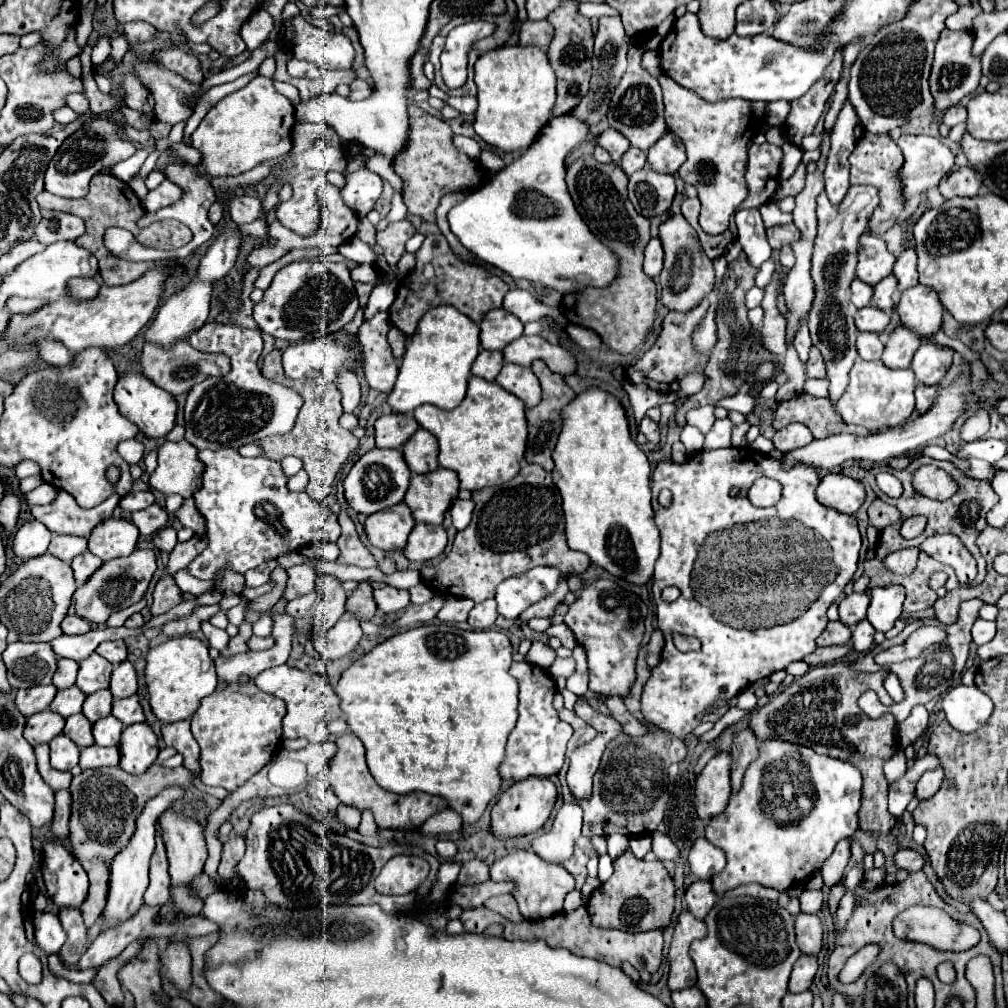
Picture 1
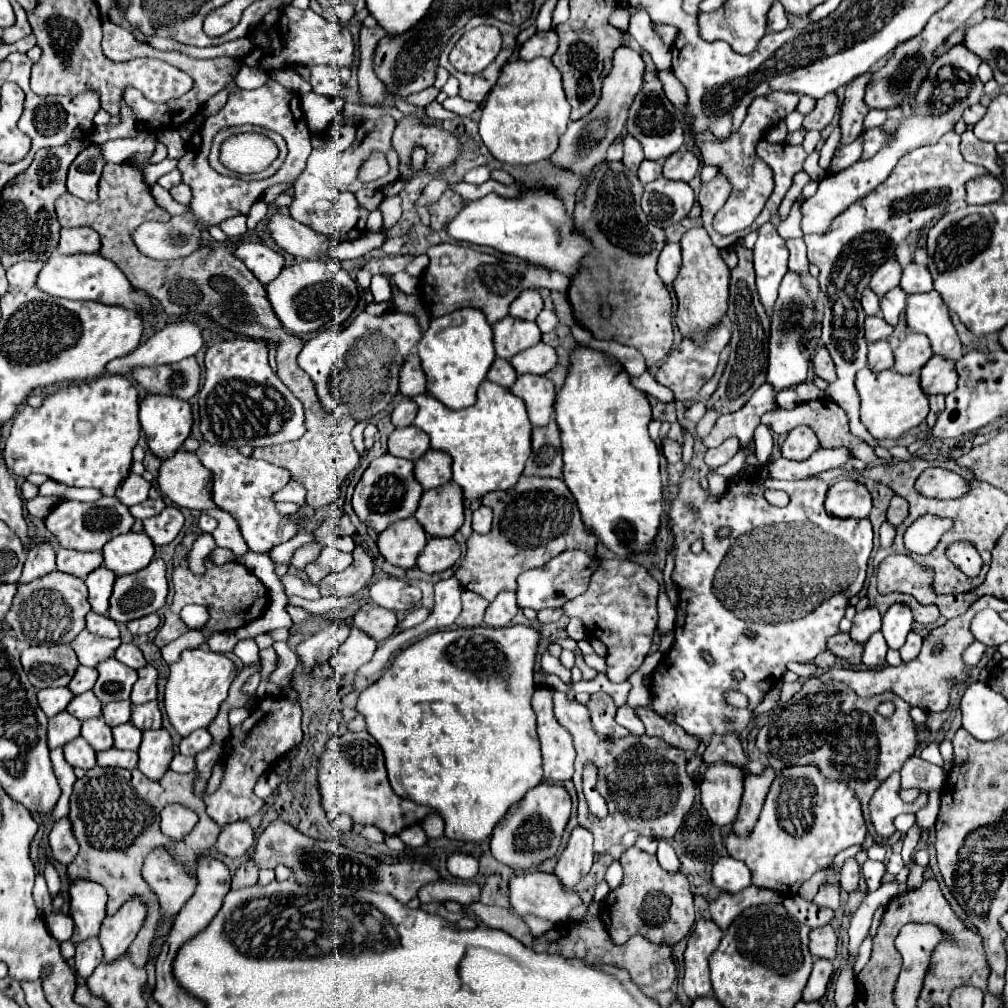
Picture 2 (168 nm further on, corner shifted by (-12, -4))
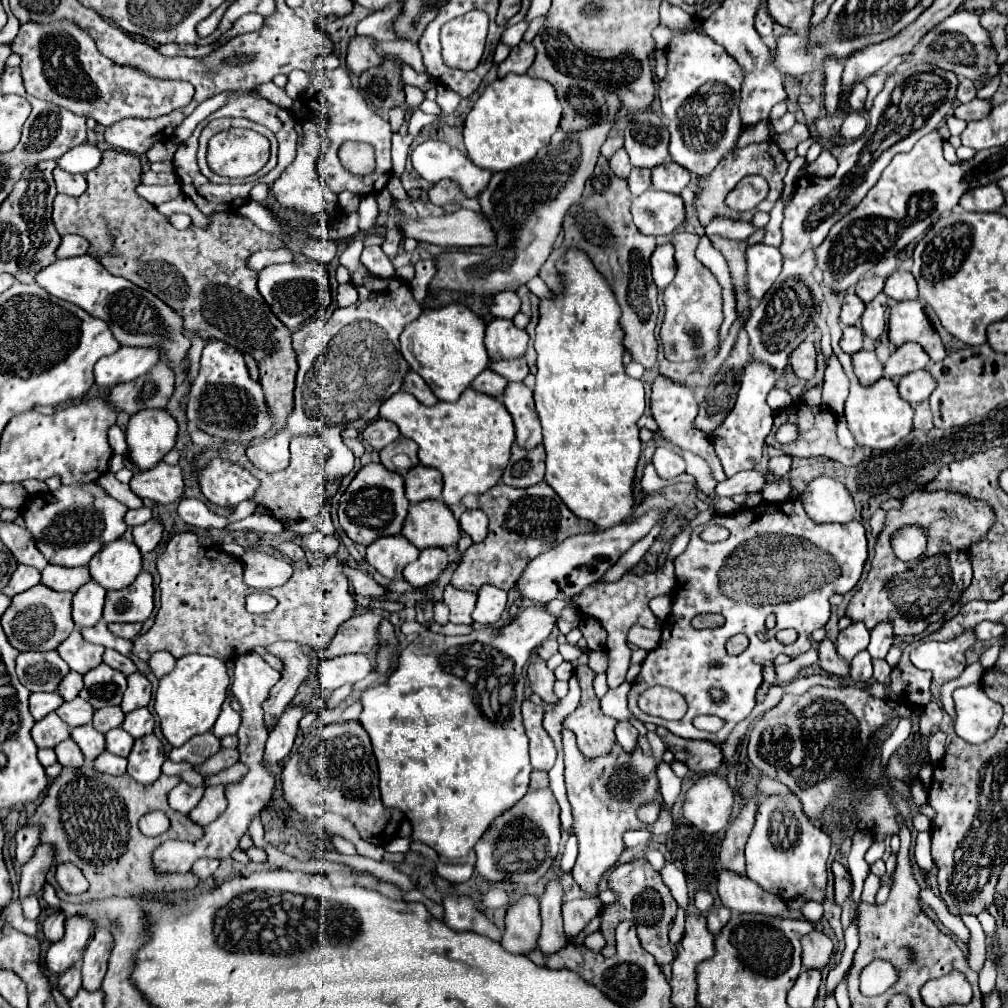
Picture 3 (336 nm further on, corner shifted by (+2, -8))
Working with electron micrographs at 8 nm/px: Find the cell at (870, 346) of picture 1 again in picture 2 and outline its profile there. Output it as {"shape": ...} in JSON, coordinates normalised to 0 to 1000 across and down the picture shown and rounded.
{"shape":[[[880,337],[862,341],[862,365],[866,369],[876,369],[886,365],[886,347]]]}

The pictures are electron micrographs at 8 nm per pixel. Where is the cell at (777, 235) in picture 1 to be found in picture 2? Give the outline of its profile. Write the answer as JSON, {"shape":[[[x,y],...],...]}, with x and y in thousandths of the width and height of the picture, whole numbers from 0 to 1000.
{"shape":[[[943,129],[930,143],[900,151],[868,190],[850,198],[832,216],[828,216],[820,234],[799,234],[801,256],[814,268],[813,286],[818,308],[814,337],[830,363],[830,377],[820,383],[818,391],[840,409],[844,429],[862,442],[868,442],[868,437],[852,417],[852,393],[848,387],[848,371],[860,363],[860,337],[856,333],[858,310],[852,302],[854,290],[862,284],[864,272],[876,260],[888,256],[886,250],[894,240],[898,240],[906,230],[916,228],[924,218],[934,216],[939,200],[955,198],[957,183],[975,173],[979,173],[975,165],[955,159],[951,151],[951,133]]]}

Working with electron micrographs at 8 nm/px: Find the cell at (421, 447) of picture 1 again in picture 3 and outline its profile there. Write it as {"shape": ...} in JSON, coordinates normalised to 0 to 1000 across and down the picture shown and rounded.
{"shape":[[[414,460],[402,470],[402,492],[408,500],[424,494],[438,494],[438,486],[438,468],[432,464]]]}

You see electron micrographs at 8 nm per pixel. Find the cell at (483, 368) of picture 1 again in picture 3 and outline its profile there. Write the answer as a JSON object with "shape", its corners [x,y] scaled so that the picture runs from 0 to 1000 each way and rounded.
{"shape":[[[481,365],[481,369],[477,369],[477,373],[473,373],[473,377],[469,377],[467,383],[479,391],[495,395],[503,383],[503,377],[495,371],[489,371],[485,365]]]}

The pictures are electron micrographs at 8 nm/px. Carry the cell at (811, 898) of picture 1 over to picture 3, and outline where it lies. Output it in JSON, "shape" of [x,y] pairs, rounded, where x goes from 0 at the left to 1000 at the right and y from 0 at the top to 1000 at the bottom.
{"shape":[[[801,895],[799,899],[797,899],[797,909],[805,915],[805,917],[809,917],[809,915],[813,915],[814,913],[814,909],[816,909],[816,899],[813,897],[813,895]]]}

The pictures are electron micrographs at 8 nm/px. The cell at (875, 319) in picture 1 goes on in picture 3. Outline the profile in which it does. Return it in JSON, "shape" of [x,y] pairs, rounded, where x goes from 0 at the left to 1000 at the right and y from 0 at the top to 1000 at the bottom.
{"shape":[[[838,323],[836,325],[836,335],[834,335],[836,349],[840,349],[844,353],[848,349],[852,349],[856,345],[856,335],[858,335],[858,331],[854,329],[852,323]]]}

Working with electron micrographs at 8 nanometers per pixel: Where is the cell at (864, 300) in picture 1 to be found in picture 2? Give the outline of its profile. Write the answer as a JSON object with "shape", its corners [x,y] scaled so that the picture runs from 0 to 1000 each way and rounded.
{"shape":[[[858,286],[858,288],[856,288],[854,304],[856,304],[856,308],[858,308],[860,313],[872,313],[872,312],[874,312],[872,296],[870,296],[870,292],[868,292],[864,286]]]}

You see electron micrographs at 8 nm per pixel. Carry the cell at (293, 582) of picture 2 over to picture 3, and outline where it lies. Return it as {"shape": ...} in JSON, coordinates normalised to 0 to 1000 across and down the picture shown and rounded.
{"shape":[[[245,546],[239,558],[243,565],[243,579],[255,585],[275,583],[283,579],[291,569],[291,563],[283,554],[259,546]]]}

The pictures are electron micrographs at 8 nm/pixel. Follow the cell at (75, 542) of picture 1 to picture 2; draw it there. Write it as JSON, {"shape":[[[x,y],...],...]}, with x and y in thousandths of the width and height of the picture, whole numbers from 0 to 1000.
{"shape":[[[59,544],[57,548],[57,565],[76,571],[76,573],[86,573],[94,563],[100,562],[100,550],[98,548],[70,548],[64,544]]]}

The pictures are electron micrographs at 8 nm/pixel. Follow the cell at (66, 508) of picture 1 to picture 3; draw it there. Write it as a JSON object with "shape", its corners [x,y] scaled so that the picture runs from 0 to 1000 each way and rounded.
{"shape":[[[96,480],[84,484],[84,492],[90,492],[90,498],[76,494],[74,482],[61,482],[59,488],[49,488],[37,494],[29,494],[25,506],[21,506],[27,526],[33,530],[37,544],[51,560],[59,562],[82,562],[94,548],[100,546],[106,538],[112,538],[122,532],[126,526],[122,512],[126,502],[108,494]]]}

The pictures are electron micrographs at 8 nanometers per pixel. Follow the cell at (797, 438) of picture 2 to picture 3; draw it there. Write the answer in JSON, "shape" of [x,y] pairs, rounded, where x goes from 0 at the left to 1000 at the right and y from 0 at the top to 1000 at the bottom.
{"shape":[[[773,450],[773,452],[769,452],[769,454],[763,456],[763,466],[761,468],[767,470],[767,472],[771,472],[771,474],[775,474],[775,472],[779,472],[785,466],[785,458],[787,458],[787,452]]]}

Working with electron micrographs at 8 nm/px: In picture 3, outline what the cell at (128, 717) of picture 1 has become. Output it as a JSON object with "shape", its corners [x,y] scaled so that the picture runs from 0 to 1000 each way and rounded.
{"shape":[[[136,702],[128,708],[124,708],[124,716],[120,718],[120,722],[124,726],[128,726],[132,732],[140,732],[144,728],[150,728],[152,720],[154,720],[154,714],[146,702]]]}

